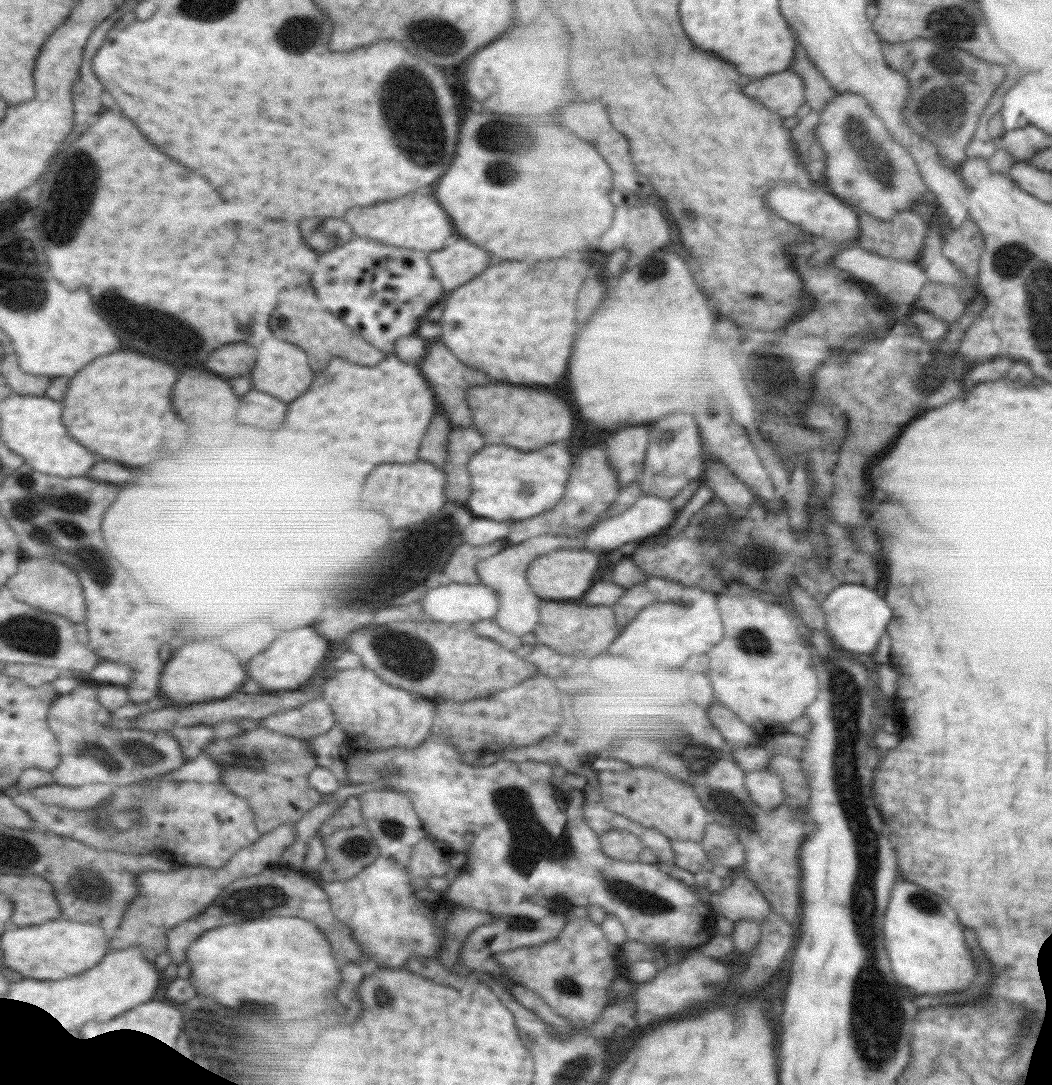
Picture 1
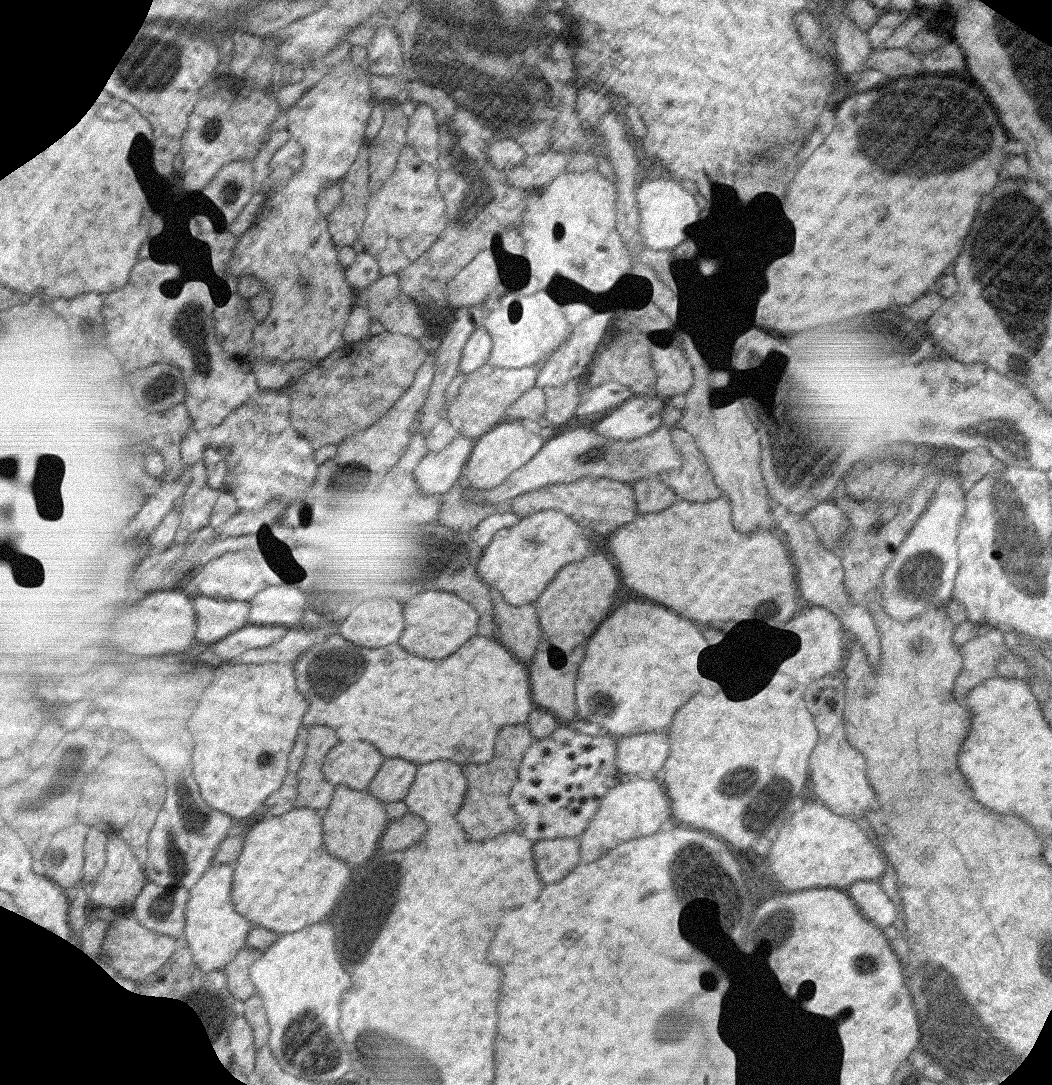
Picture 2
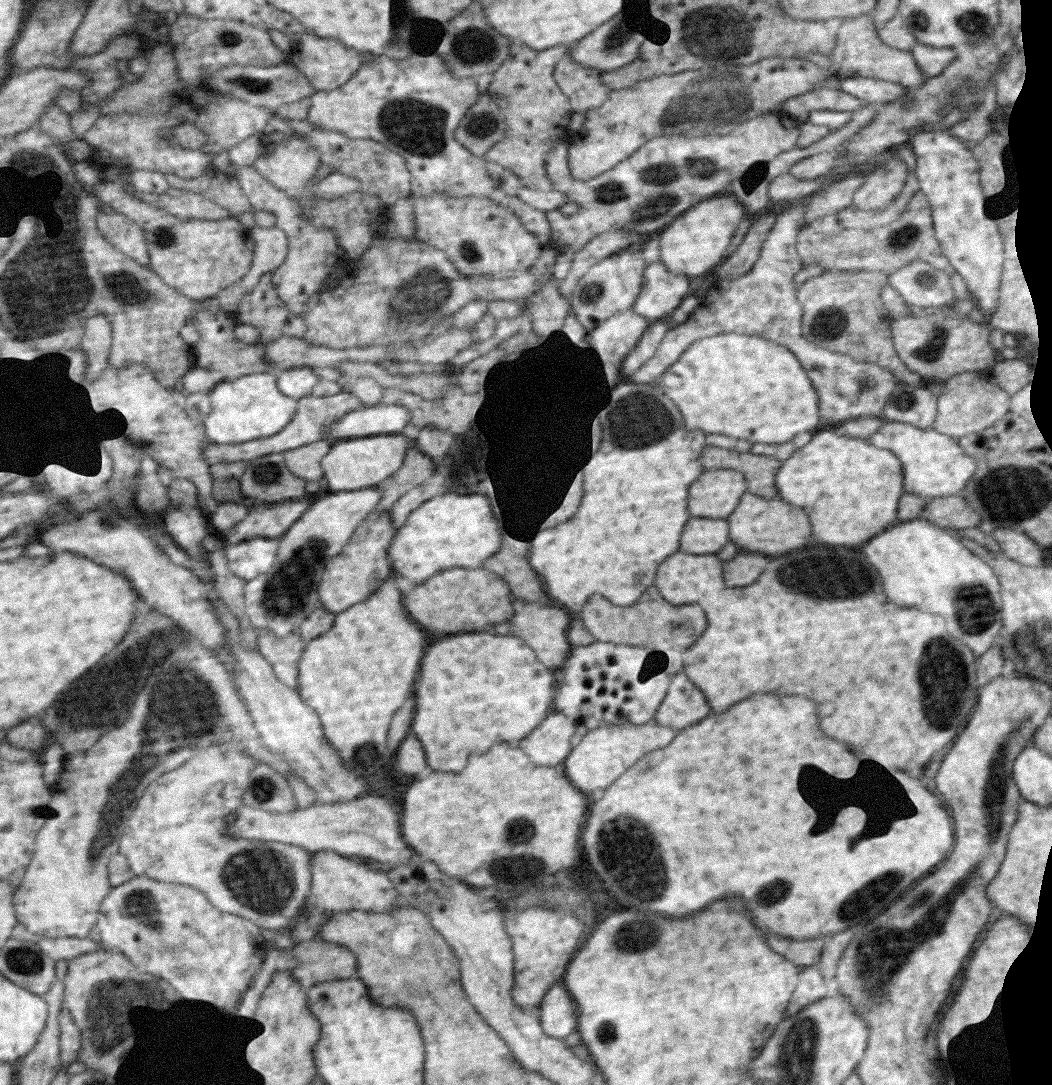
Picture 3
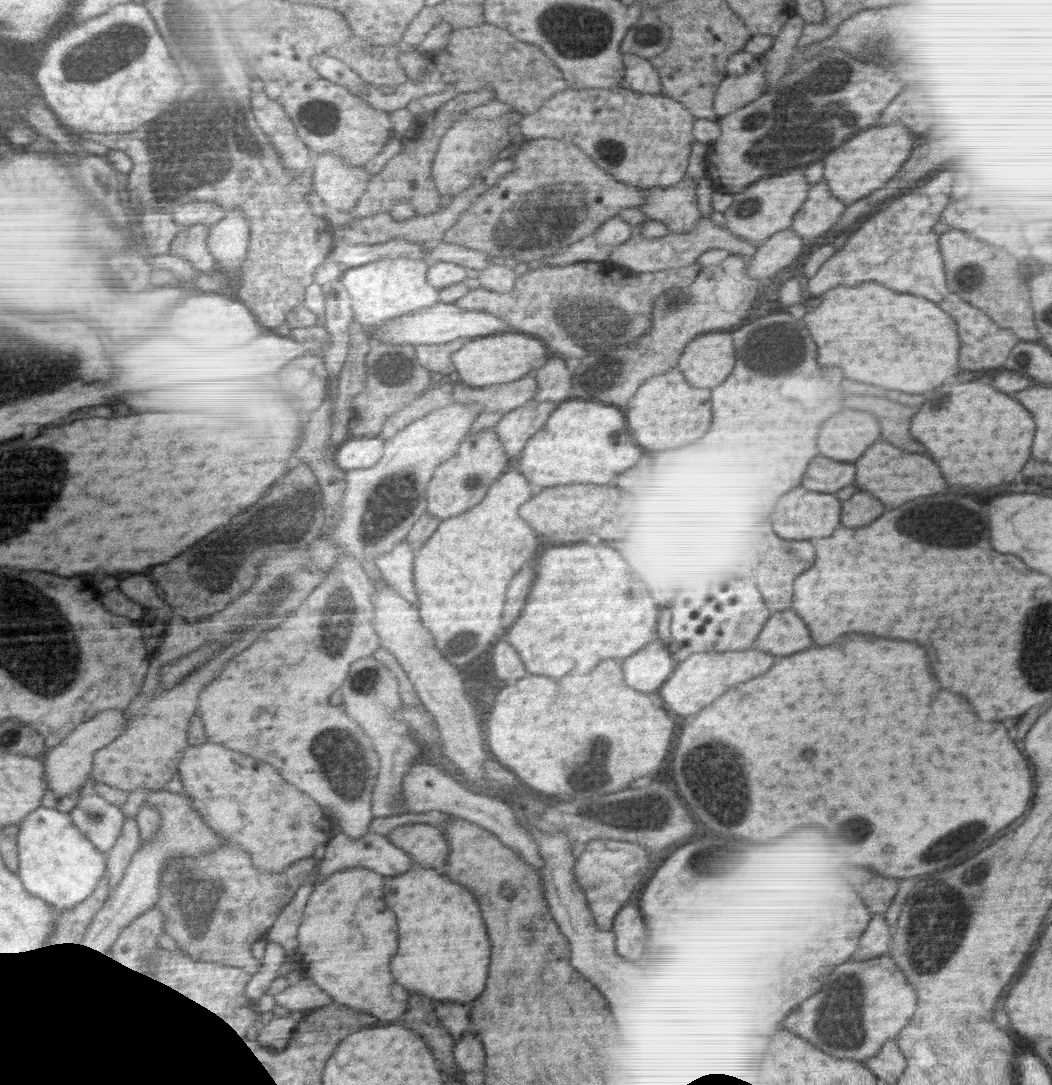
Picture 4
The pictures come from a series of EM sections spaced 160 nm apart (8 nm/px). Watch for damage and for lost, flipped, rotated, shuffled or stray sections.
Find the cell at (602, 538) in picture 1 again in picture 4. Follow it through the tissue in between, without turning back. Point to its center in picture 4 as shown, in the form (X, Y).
(361, 453)

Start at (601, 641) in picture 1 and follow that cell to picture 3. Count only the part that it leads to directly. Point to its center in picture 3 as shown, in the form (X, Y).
(314, 417)

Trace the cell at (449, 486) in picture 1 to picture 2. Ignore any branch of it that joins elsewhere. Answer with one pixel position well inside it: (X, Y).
(519, 632)

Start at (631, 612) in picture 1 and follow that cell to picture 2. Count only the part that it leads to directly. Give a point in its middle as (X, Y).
(570, 360)

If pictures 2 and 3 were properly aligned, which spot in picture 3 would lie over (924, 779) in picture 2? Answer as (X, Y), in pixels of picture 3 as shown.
(420, 990)

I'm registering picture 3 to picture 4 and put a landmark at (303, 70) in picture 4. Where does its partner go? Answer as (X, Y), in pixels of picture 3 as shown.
(143, 193)

